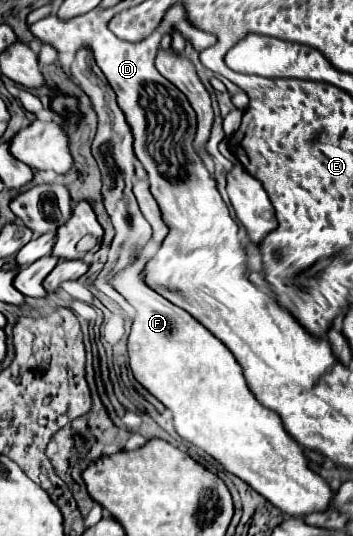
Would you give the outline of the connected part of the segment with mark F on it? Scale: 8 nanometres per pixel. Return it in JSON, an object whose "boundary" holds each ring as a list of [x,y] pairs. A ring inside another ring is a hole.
{"boundary":[[[145,260],[131,264],[123,268],[119,274],[115,274],[111,282],[113,288],[137,310],[137,316],[133,320],[133,328],[129,334],[129,348],[127,348],[129,368],[135,380],[143,388],[147,388],[167,410],[171,410],[175,420],[175,430],[181,438],[203,448],[217,462],[221,462],[227,472],[245,480],[255,492],[259,492],[275,508],[279,508],[285,514],[301,516],[301,518],[311,512],[329,510],[333,500],[333,492],[329,484],[315,470],[309,468],[303,448],[297,444],[293,436],[285,432],[279,414],[261,406],[257,398],[249,392],[247,380],[243,376],[243,368],[239,366],[231,350],[221,340],[217,340],[207,328],[203,328],[203,324],[199,324],[191,314],[187,314],[185,310],[177,308],[155,290],[151,290],[143,282],[143,276],[141,276],[143,268],[145,268]]]}

